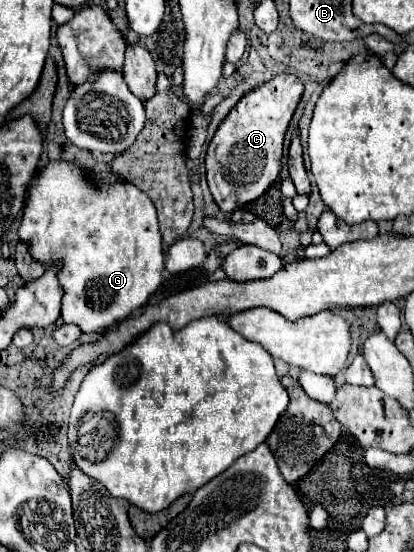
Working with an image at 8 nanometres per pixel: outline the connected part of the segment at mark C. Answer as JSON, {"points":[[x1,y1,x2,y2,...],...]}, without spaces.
{"points":[[277,75,245,93,217,127,205,157,207,183,223,213,261,197,281,173,283,141,305,87,295,75]]}

